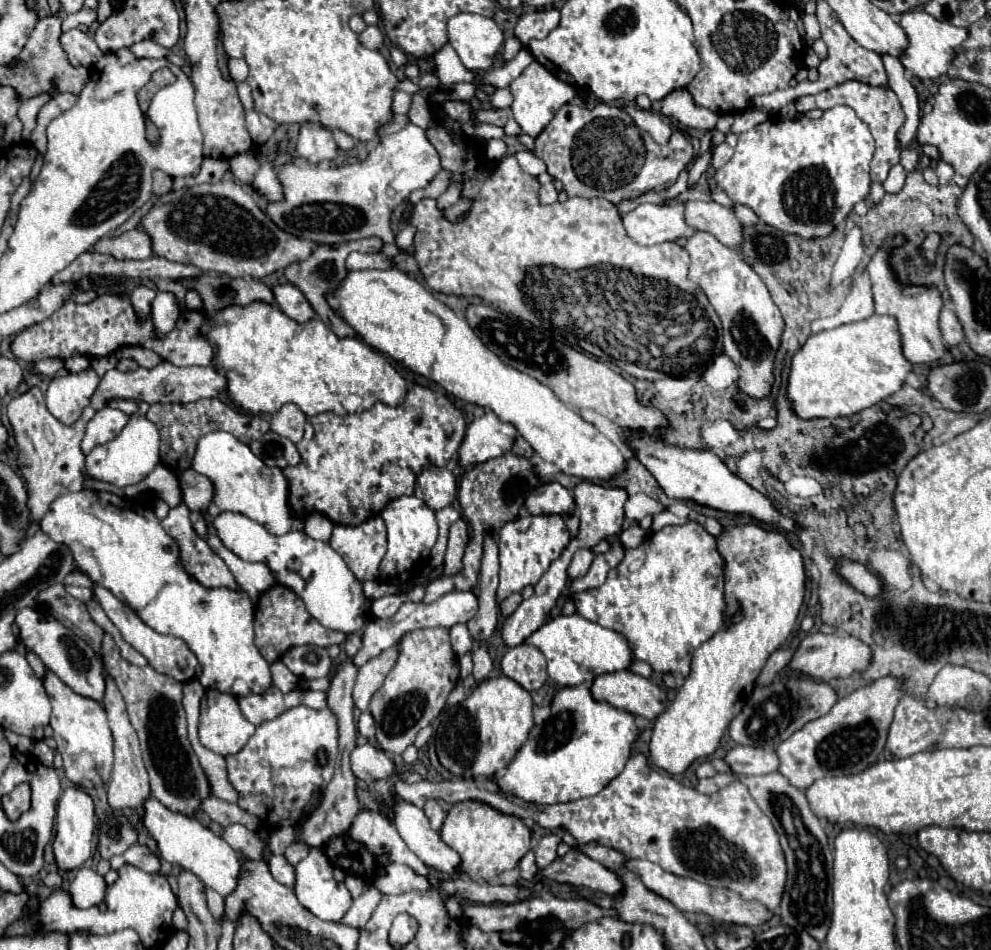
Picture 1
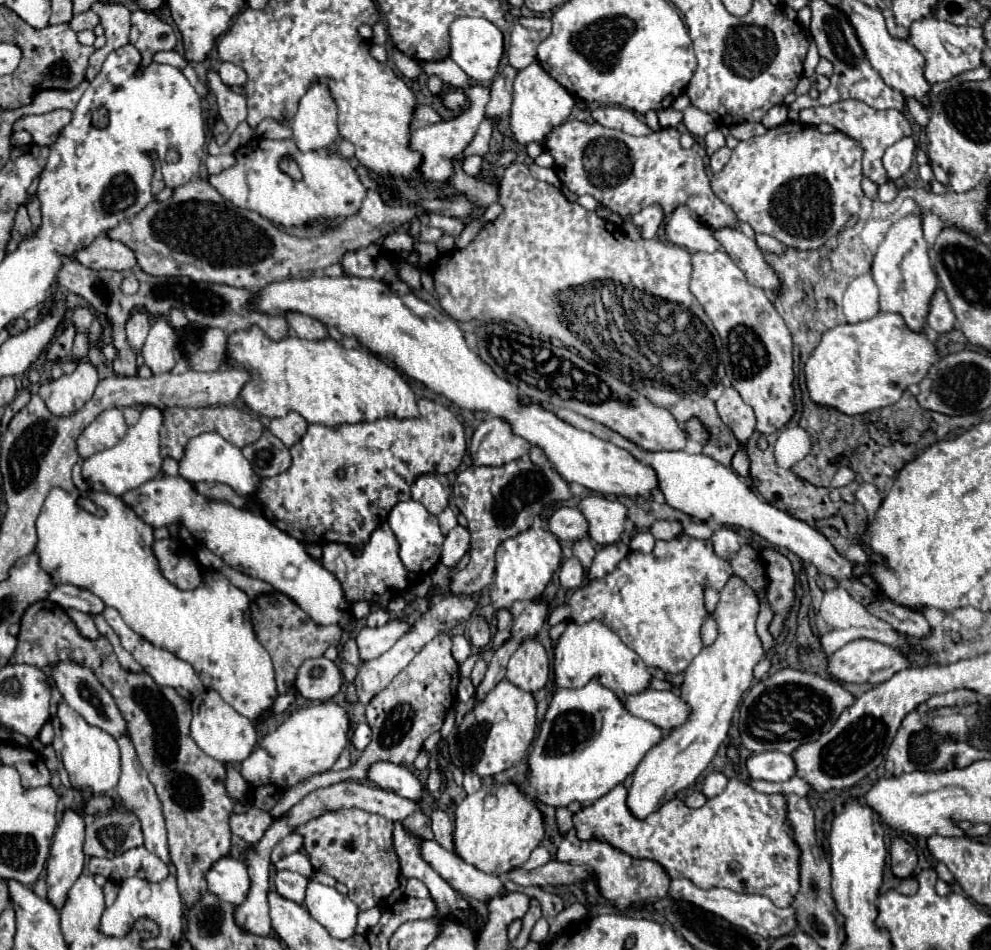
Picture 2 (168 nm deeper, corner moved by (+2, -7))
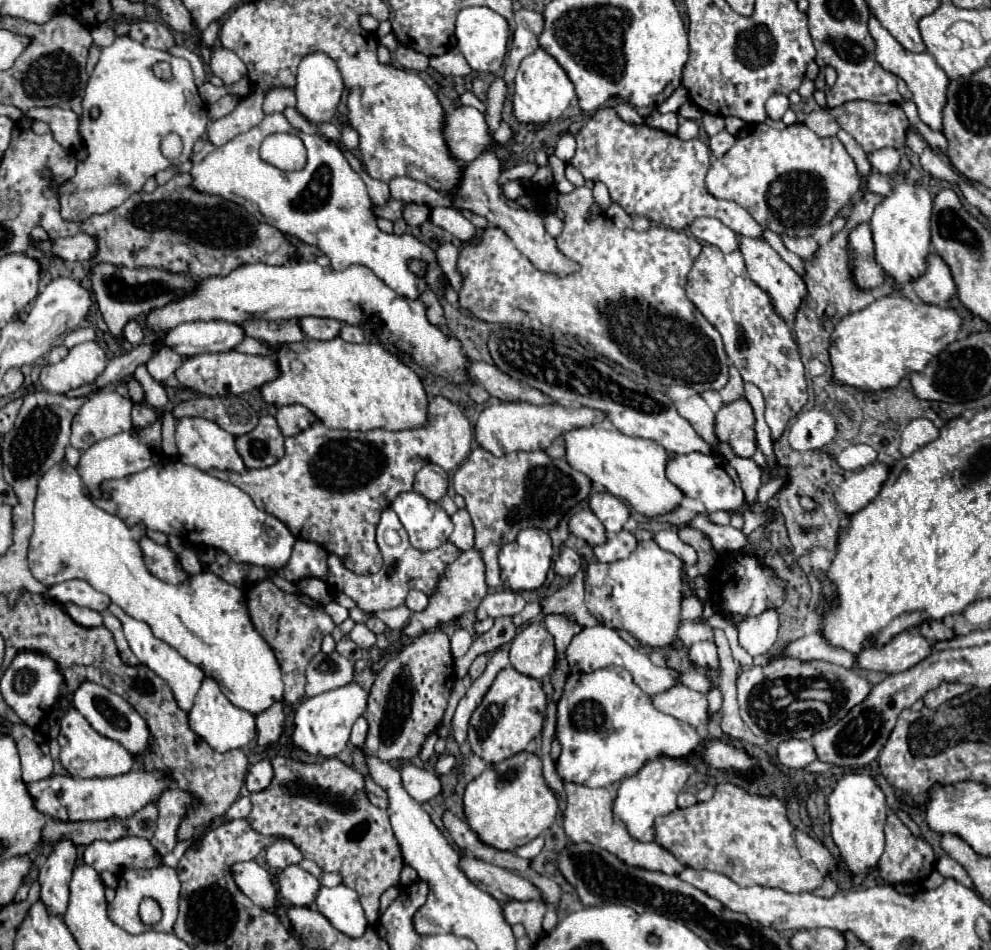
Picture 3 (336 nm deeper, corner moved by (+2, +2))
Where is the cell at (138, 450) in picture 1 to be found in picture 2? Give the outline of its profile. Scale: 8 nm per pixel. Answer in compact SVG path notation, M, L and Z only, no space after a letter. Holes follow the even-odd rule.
M145 407L141 419L129 427L127 435L111 449L99 451L83 461L83 479L93 491L107 491L111 495L123 495L131 489L137 489L145 481L161 473L161 455L159 455L159 427L163 423L163 413L157 407Z

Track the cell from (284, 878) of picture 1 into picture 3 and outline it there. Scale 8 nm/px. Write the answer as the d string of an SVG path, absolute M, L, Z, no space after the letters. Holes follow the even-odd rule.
M291 864L279 874L279 892L293 906L311 906L319 888L319 880L305 872L299 864Z

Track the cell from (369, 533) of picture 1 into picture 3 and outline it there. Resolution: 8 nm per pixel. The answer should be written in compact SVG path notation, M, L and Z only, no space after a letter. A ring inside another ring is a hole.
M387 508L383 510L381 514L381 520L379 520L379 526L377 526L377 544L379 544L379 550L381 550L381 556L383 556L383 568L377 572L377 574L371 574L371 576L357 576L355 572L351 572L349 568L345 568L343 560L335 554L329 554L329 574L327 574L327 582L333 590L337 592L343 592L347 594L349 598L353 598L357 602L357 606L367 612L367 614L373 614L373 612L379 612L379 610L389 610L389 608L397 608L405 602L405 596L411 588L411 580L419 578L419 590L423 590L425 594L431 594L435 584L437 584L437 578L445 572L445 566L451 564L461 552L457 548L453 548L453 544L445 542L441 548L435 548L433 552L417 552L409 540L407 540L407 532L403 530L397 514L393 512L393 508ZM385 530L397 530L399 536L401 536L401 542L397 546L389 546L383 538L383 532Z

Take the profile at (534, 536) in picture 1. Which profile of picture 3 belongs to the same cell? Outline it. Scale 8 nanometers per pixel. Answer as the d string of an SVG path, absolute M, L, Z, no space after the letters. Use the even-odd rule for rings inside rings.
M525 528L517 534L517 538L513 542L505 544L499 550L501 580L507 588L511 588L515 592L537 590L547 578L547 572L551 568L551 560L553 560L553 546L551 546L549 534L539 530L539 528Z

